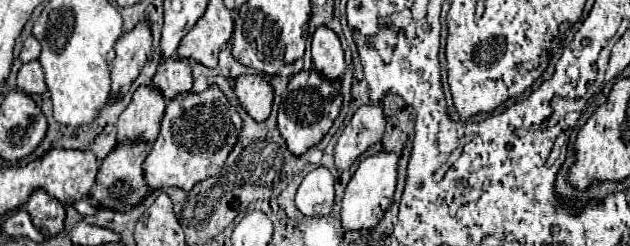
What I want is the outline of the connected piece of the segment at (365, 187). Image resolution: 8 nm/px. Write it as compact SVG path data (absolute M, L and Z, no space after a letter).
M382 150L374 156L364 158L346 186L346 194L344 194L342 210L340 210L342 228L344 230L362 230L362 228L368 230L376 226L392 202L390 198L396 190L396 176L398 176L398 156L394 152Z

